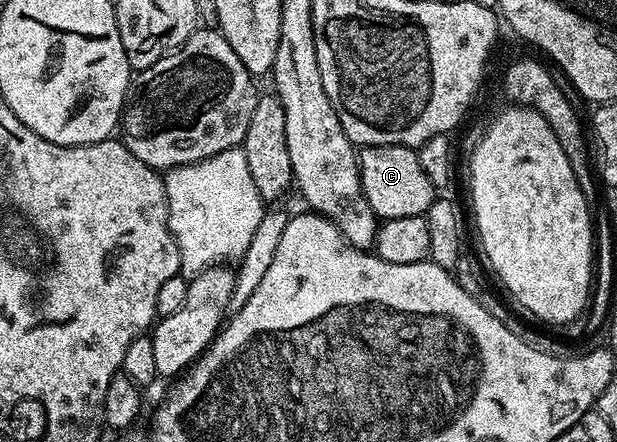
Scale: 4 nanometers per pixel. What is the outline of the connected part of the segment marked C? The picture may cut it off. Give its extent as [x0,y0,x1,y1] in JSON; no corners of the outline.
[358,144,437,221]

